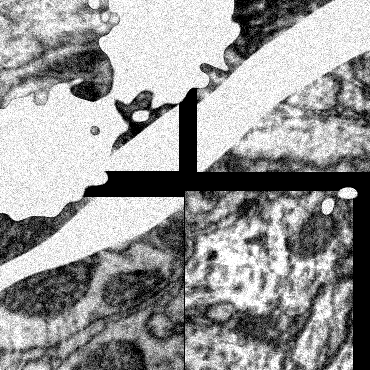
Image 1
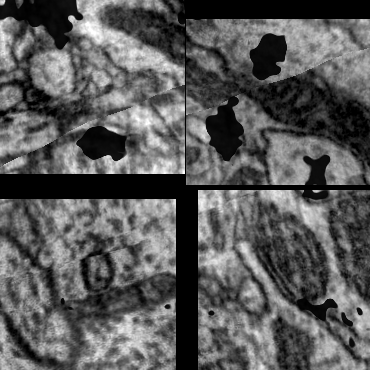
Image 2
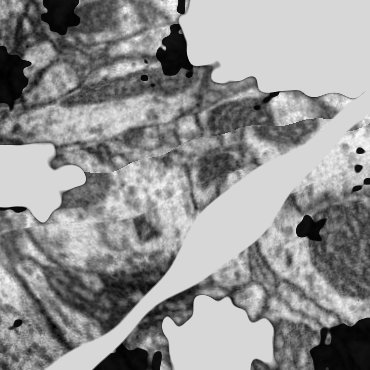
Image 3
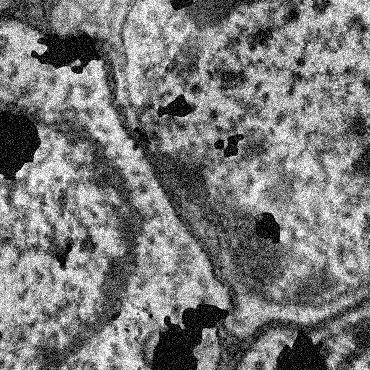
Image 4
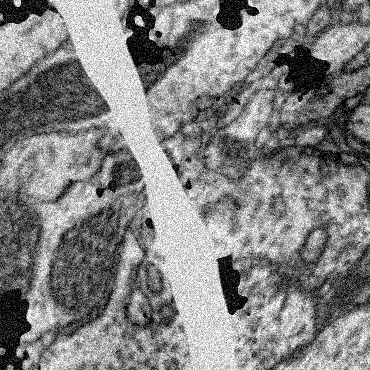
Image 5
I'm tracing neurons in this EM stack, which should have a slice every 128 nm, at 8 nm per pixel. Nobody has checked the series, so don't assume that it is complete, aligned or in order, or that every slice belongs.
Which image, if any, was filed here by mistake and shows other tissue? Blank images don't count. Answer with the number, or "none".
4

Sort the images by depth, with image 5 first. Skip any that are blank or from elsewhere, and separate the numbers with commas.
5, 2, 1, 3

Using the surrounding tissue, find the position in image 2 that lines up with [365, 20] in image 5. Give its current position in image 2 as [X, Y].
[20, 34]

